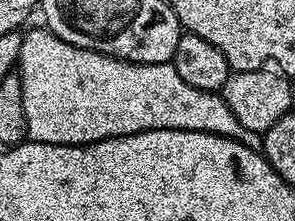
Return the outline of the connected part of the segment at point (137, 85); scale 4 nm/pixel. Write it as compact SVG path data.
M40 28L22 36L21 53L16 64L22 81L28 140L52 145L90 145L96 141L126 137L152 129L178 129L214 133L220 137L235 139L243 143L243 147L261 149L262 134L243 127L220 92L199 91L199 87L183 83L183 78L179 71L175 71L172 63L144 65L121 61L118 57L108 57L99 51L75 47L59 39L49 28Z

